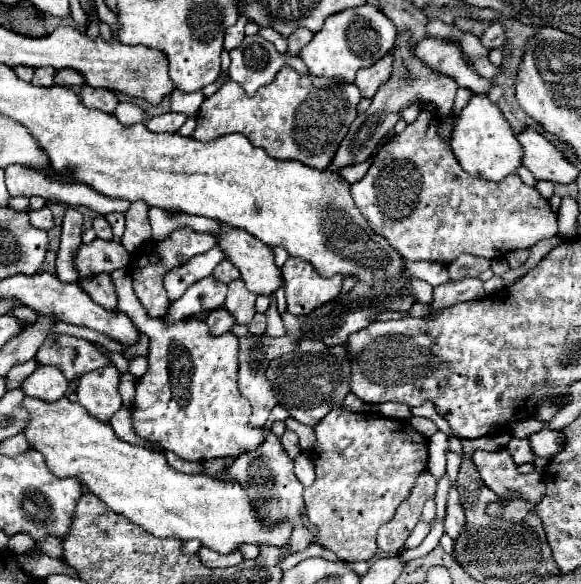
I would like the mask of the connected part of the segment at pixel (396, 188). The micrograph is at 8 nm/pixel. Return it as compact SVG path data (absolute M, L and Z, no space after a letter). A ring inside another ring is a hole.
M426 110L420 114L420 118L414 122L414 124L408 124L406 130L402 134L396 134L392 142L384 144L384 148L380 150L380 154L374 158L374 164L370 166L370 170L366 172L366 176L352 184L350 188L352 192L352 198L354 202L358 204L360 212L364 214L364 218L368 220L370 228L384 236L390 246L402 256L402 258L408 258L408 260L430 260L430 262L438 262L438 264L450 264L454 262L460 254L474 254L474 256L482 256L482 258L488 258L488 260L494 260L494 258L504 258L508 252L512 250L520 250L520 248L530 248L534 246L536 242L540 240L546 240L546 238L552 238L558 234L558 224L556 224L556 212L550 208L550 202L546 198L540 196L540 192L534 188L534 186L526 186L518 174L508 174L502 182L490 182L486 178L480 178L480 176L470 176L468 172L462 170L462 166L458 164L458 160L454 158L454 152L452 148L446 146L446 142L438 136L438 122L432 114L428 114Z

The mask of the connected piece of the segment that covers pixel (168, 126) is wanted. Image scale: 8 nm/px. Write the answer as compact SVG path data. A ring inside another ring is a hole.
M168 112L162 116L154 116L152 120L146 122L150 132L178 132L178 128L188 120L186 114L176 114L176 112Z

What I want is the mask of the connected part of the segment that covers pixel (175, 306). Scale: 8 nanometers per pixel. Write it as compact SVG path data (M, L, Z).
M214 276L202 278L196 284L192 284L180 300L172 302L164 320L176 322L176 320L182 320L184 316L218 308L224 302L224 298L226 298L226 284L224 282L218 282Z

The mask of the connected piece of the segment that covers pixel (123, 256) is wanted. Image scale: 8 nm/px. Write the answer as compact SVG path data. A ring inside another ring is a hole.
M96 238L90 244L80 244L74 256L74 266L78 270L78 282L102 272L114 272L126 268L130 262L130 252L118 242L104 242Z

